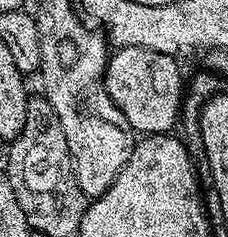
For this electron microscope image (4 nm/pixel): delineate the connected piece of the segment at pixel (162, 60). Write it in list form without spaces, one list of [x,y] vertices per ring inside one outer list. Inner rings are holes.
[[[146,47],[117,48],[108,58],[104,72],[104,90],[112,102],[126,115],[126,123],[137,134],[171,134],[176,120],[182,117],[182,102],[186,92],[186,77],[180,74],[177,58],[150,51]]]

